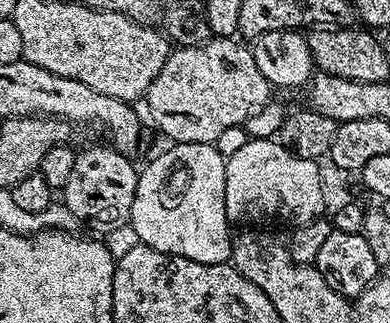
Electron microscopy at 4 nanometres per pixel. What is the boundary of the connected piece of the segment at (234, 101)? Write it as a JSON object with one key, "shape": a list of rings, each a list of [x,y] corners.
{"shape":[[[212,37],[196,47],[176,46],[167,56],[165,65],[161,65],[161,73],[157,73],[157,77],[149,85],[145,104],[147,103],[152,121],[171,138],[172,144],[218,144],[219,138],[226,131],[243,125],[250,115],[258,113],[272,102],[271,90],[273,84],[257,69],[251,47],[246,42],[235,37]]]}

